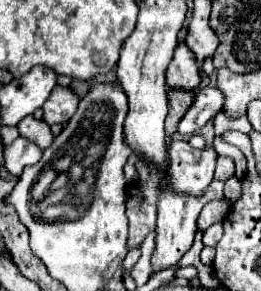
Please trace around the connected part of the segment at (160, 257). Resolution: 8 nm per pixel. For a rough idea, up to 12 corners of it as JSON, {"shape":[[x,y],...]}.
{"shape":[[213,180],[203,196],[159,196],[151,272],[191,248],[201,208],[223,198]]}

